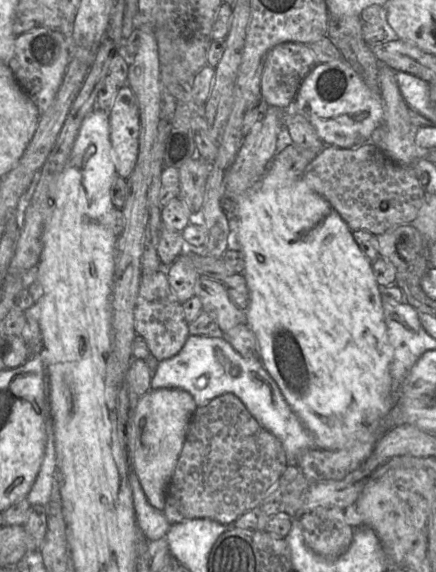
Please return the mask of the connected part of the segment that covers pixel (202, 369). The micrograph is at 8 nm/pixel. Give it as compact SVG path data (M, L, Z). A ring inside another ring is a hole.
M189 335L180 352L172 358L159 362L152 372L151 389L161 388L187 391L198 407L207 405L221 395L234 394L251 415L280 440L288 465L296 465L297 459L304 451L318 449L313 436L287 404L260 358L242 357L225 337Z

